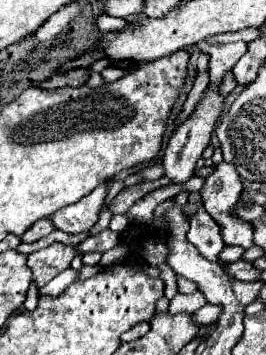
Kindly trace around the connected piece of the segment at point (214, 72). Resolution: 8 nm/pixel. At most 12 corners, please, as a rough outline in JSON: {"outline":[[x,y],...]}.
{"outline":[[246,42],[208,44],[210,84],[222,82],[226,72],[246,54]]}

